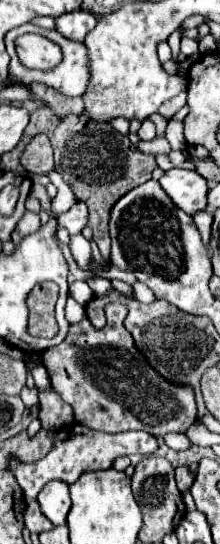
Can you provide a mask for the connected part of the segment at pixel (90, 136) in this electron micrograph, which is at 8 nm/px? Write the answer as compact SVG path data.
M40 106L32 112L26 132L44 132L52 140L52 148L60 150L60 174L72 186L74 194L90 208L90 228L94 230L94 242L98 244L104 260L110 260L110 210L132 188L148 182L156 160L150 154L140 152L128 136L122 136L106 122L88 120L84 114L56 116L48 106Z

